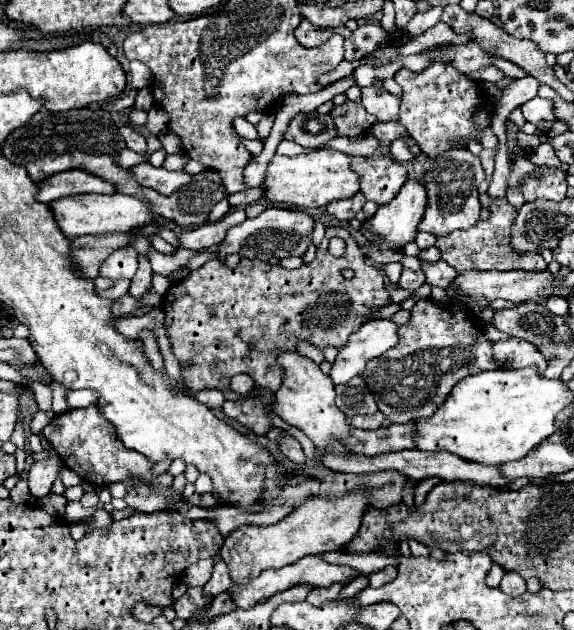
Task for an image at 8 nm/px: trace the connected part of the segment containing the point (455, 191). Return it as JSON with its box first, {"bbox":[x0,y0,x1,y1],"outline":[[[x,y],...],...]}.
{"bbox":[419,149,485,235],"outline":[[[449,149],[435,159],[425,159],[423,163],[423,181],[427,189],[427,207],[423,221],[419,223],[419,231],[429,233],[445,233],[449,235],[455,229],[467,229],[479,221],[479,197],[477,183],[485,179],[485,171],[481,159],[473,155],[469,149]]]}

